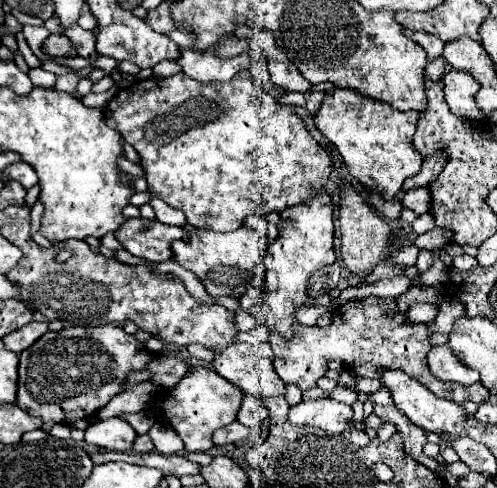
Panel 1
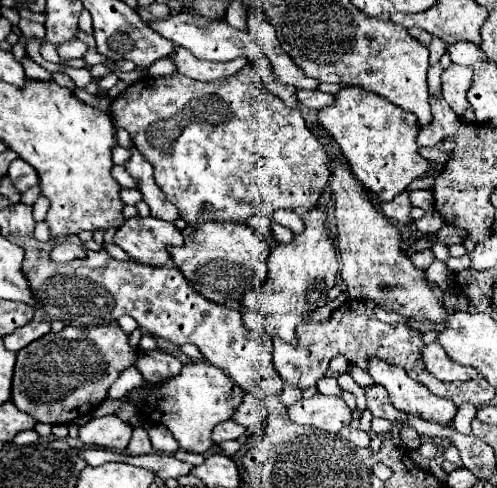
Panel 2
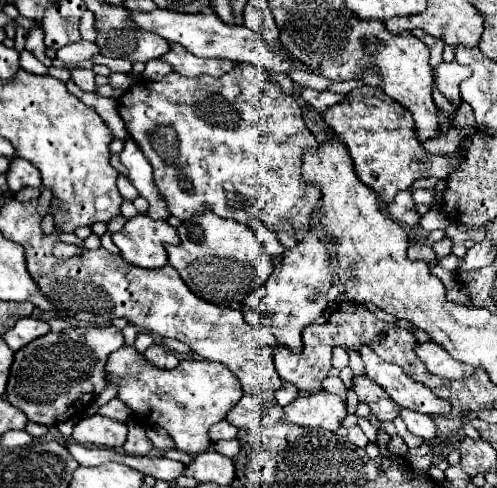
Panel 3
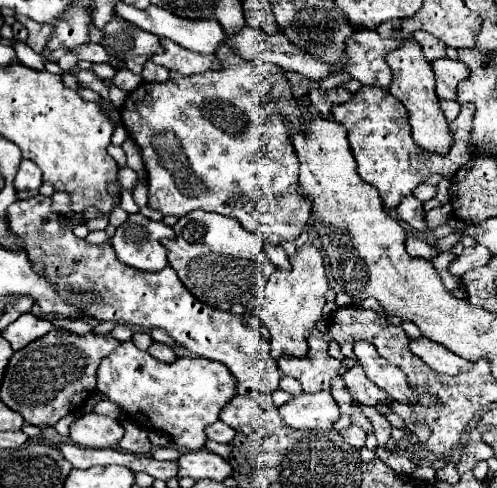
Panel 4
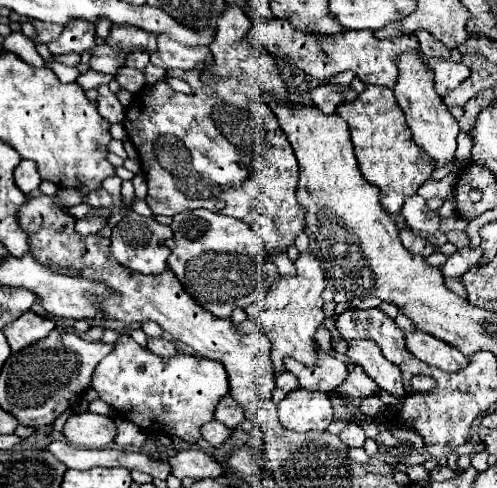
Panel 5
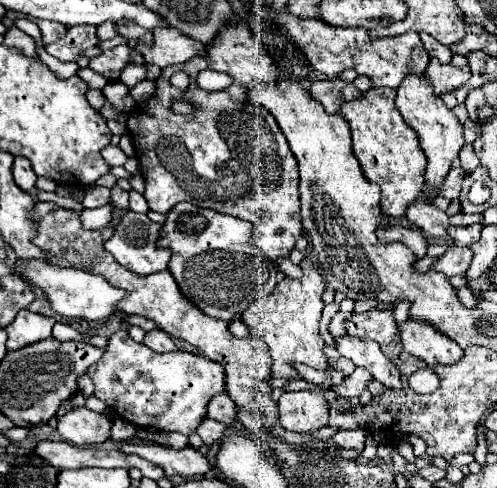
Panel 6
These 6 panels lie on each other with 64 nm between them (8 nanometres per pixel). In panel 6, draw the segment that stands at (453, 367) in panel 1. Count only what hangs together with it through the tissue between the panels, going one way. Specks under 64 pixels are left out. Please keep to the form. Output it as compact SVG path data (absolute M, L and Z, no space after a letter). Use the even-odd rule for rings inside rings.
M408 320L406 324L400 326L400 338L404 350L424 360L428 366L456 364L464 356L456 342L452 342L448 336L440 334L426 322Z

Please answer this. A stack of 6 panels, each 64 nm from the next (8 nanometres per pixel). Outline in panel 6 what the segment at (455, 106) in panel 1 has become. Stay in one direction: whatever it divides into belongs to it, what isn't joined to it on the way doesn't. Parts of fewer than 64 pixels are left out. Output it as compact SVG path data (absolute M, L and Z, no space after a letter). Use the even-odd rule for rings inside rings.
M430 58L430 64L428 64L424 76L432 82L434 94L440 96L444 92L450 92L450 90L456 90L458 86L462 86L470 78L470 70L456 68L452 64L442 64L440 60Z

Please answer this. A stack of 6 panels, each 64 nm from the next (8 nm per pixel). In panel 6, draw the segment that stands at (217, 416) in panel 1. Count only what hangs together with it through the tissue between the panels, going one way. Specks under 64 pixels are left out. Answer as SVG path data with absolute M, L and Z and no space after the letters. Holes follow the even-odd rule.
M126 330L110 336L106 354L88 370L94 382L94 396L106 402L120 418L138 428L180 432L190 436L208 414L208 400L226 390L224 370L218 362L190 352L158 354L134 342Z

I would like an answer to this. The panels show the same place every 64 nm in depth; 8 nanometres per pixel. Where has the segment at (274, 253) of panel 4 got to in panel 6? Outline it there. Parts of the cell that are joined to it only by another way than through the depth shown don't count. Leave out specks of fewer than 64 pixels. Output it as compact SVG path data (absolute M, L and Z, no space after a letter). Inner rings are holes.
M282 258L282 260L276 260L278 262L278 268L288 276L288 278L298 278L302 272L300 272L300 266L292 264L290 258Z

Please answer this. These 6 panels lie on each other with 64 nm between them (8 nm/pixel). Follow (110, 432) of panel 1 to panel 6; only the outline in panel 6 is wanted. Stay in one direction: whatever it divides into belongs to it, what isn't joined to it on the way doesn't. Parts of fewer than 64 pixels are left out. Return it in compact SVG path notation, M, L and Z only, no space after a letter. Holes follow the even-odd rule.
M82 406L82 408L72 408L66 416L62 416L56 428L66 442L74 446L88 446L110 440L112 422L108 416L92 412L86 406Z

